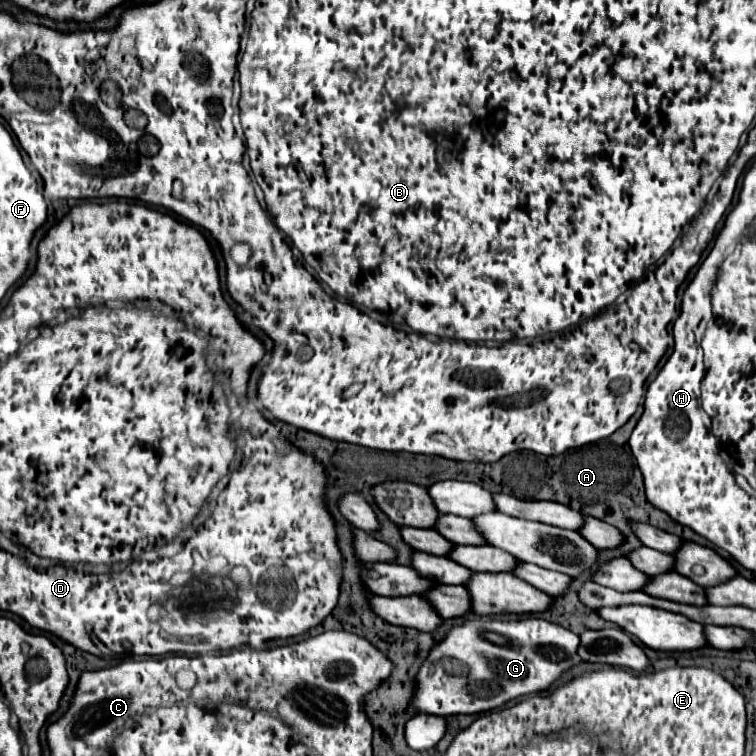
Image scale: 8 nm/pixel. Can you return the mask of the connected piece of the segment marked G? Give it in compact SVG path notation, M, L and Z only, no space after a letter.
M538 617L464 621L462 625L454 625L446 633L446 637L430 649L426 661L414 677L414 693L410 703L414 705L414 709L430 715L484 713L496 709L508 703L510 699L548 689L560 677L562 671L582 661L576 655L578 643L580 639L572 631Z

